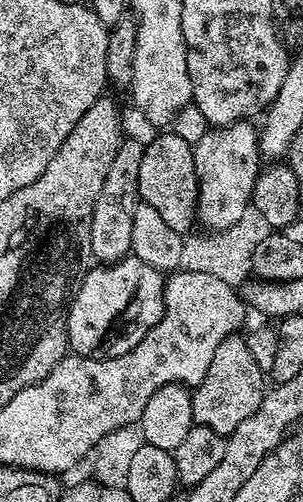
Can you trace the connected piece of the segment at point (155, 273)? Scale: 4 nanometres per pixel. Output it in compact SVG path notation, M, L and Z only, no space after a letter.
M133 254L118 260L96 266L82 280L78 293L73 293L68 307L65 309L65 327L69 351L75 356L94 356L105 358L128 354L148 334L148 330L162 317L163 273L158 269L140 262Z

